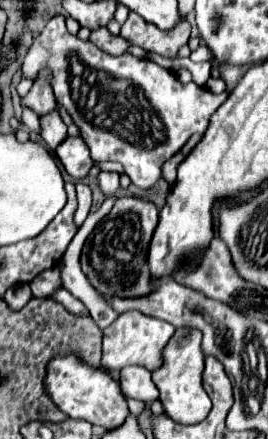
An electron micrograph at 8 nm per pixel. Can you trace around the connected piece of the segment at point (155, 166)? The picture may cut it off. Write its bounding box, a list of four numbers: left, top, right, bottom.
[22,16,226,188]

